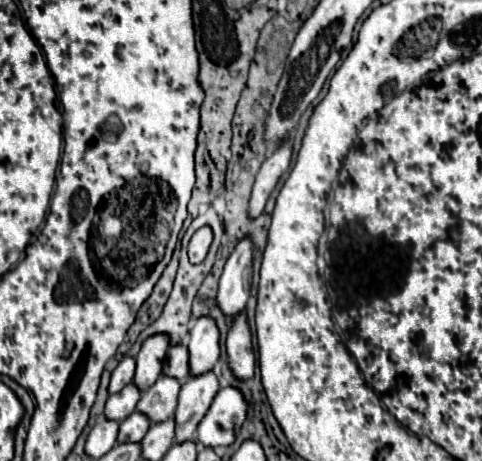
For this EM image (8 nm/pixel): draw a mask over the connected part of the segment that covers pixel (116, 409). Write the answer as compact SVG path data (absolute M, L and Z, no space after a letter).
M130 382L124 390L120 390L118 394L112 394L112 396L108 398L106 410L104 410L106 418L118 420L118 422L124 420L126 416L130 416L130 414L136 410L136 404L138 404L140 396L142 396L140 388L138 388L134 382Z

